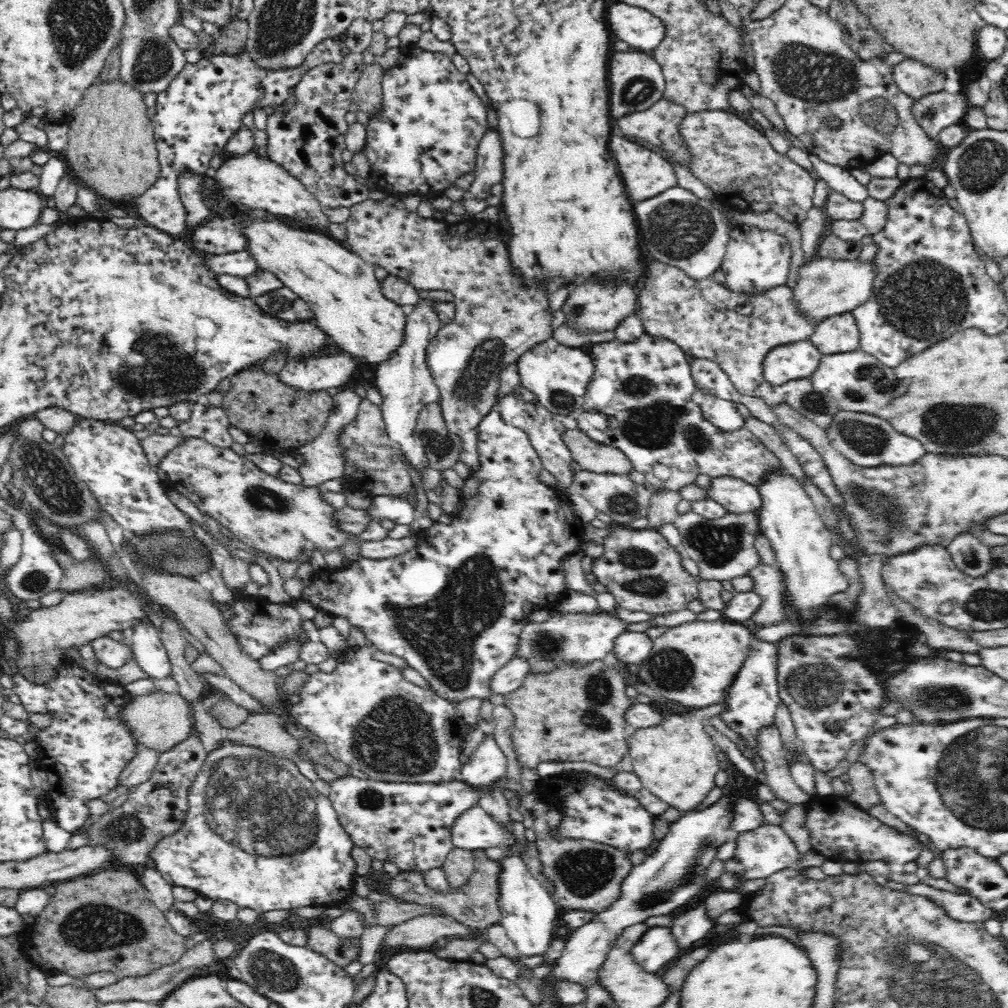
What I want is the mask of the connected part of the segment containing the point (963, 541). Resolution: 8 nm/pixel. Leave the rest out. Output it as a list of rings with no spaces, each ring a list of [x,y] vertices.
[[[960,532],[946,547],[954,563],[971,576],[982,576],[996,562],[991,548],[985,545],[978,534]]]

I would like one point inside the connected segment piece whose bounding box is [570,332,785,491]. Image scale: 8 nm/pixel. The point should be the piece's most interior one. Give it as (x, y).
(639, 398)

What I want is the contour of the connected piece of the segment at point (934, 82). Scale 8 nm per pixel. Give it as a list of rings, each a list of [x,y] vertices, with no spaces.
[[[904,60],[893,67],[893,78],[902,93],[918,101],[920,98],[944,90],[946,74],[920,62]]]

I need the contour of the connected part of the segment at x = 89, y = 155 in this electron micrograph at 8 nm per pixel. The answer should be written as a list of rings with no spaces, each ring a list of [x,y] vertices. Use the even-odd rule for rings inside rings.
[[[120,77],[110,82],[96,79],[96,82],[86,87],[83,93],[82,100],[78,102],[71,117],[67,119],[69,140],[61,155],[68,162],[72,175],[95,192],[118,202],[132,203],[146,193],[160,176],[161,166],[154,138],[154,127],[143,100],[145,94],[140,89],[136,89],[133,84],[123,82]]]

